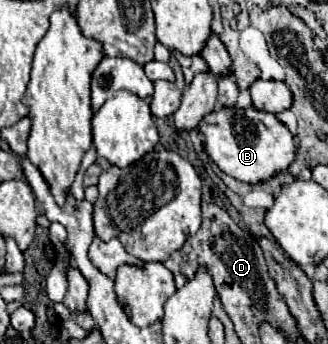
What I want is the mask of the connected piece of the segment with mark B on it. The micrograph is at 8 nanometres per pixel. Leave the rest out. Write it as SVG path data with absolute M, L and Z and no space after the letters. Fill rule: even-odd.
M223 107L221 111L209 113L197 127L205 137L207 155L219 165L219 169L243 183L263 183L289 169L295 161L295 137L293 133L273 115L255 107L235 109Z

